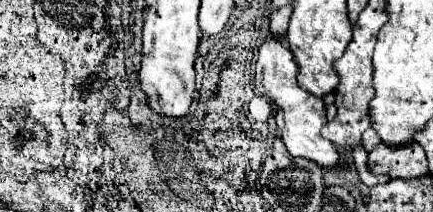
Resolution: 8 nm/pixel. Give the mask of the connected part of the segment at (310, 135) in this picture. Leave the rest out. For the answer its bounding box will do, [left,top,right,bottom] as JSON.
[254,39,340,167]

